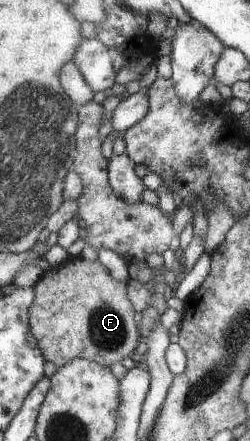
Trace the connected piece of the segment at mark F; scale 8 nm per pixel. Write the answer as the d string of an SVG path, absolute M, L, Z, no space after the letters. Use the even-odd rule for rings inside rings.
M67 256L56 267L44 272L38 284L33 286L33 304L29 308L29 328L37 339L48 362L56 368L68 364L73 358L81 358L97 362L100 366L110 364L124 358L132 352L138 342L138 329L134 308L126 298L126 283L112 280L108 270L97 260L87 262L84 258Z

